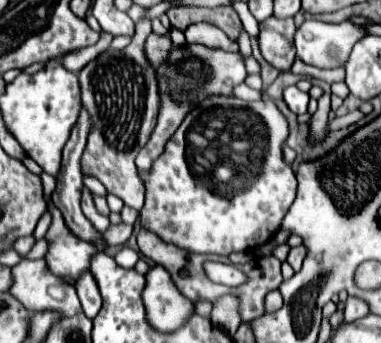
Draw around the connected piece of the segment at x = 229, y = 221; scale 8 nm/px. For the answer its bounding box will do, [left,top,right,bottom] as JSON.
[140,97,296,255]

